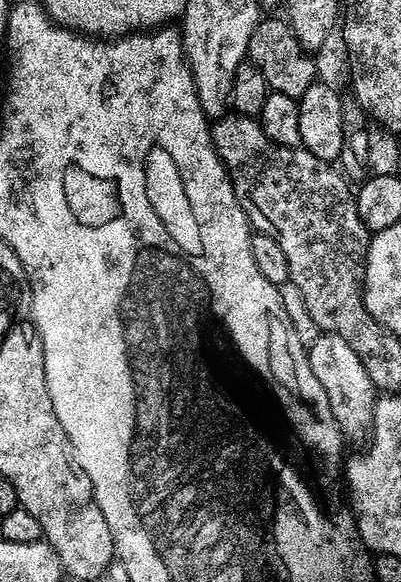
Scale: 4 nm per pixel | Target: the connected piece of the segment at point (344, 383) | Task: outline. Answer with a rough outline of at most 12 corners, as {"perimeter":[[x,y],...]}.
{"perimeter":[[346,339],[307,346],[345,438],[369,436],[378,390]]}

